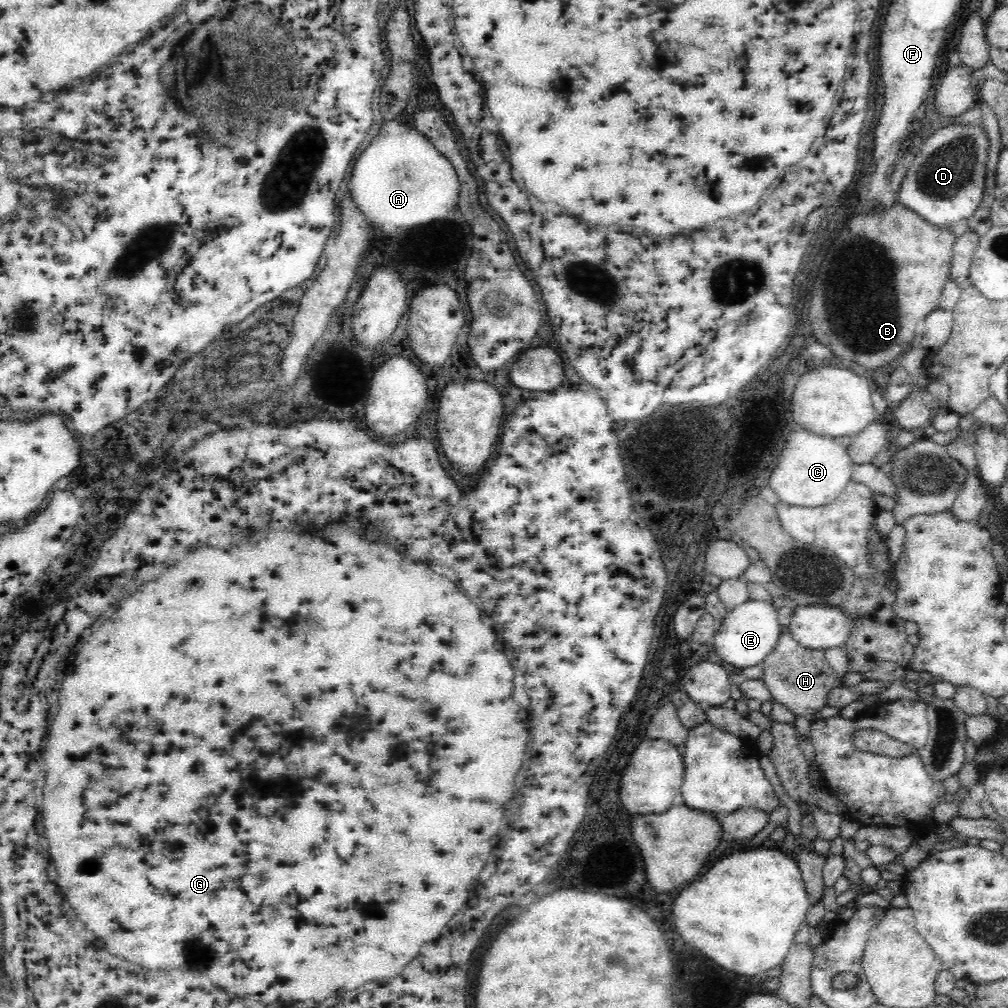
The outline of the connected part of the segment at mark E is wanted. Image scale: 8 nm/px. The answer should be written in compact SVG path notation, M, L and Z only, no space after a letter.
M751 600L739 604L736 608L727 611L714 634L716 654L728 664L736 668L762 665L763 660L774 650L780 634L782 624L778 620L778 611L772 600Z

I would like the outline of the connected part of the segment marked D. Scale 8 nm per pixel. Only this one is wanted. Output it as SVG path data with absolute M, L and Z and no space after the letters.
M953 123L939 128L923 141L922 150L914 154L914 160L902 180L898 190L898 203L912 209L924 217L929 223L940 228L952 228L952 224L960 219L967 219L977 210L982 194L984 194L984 179L986 176L986 160L988 160L990 142L982 124L975 125Z

